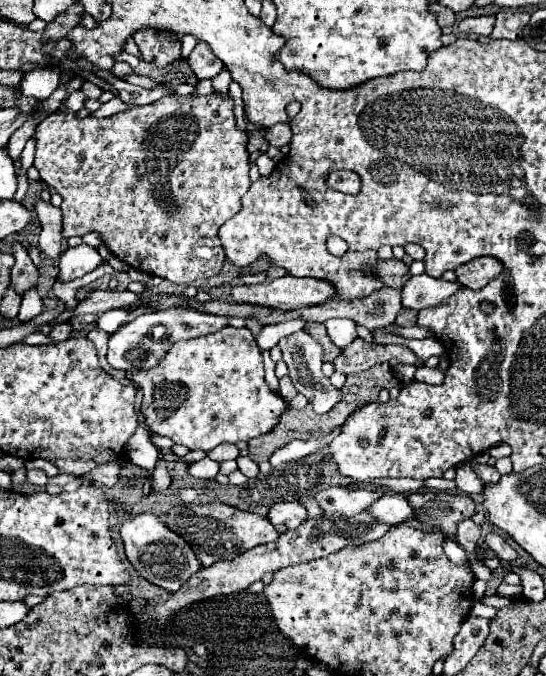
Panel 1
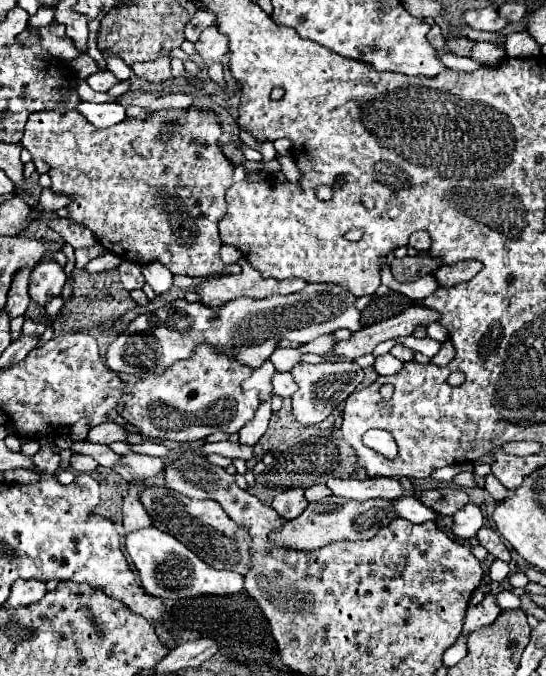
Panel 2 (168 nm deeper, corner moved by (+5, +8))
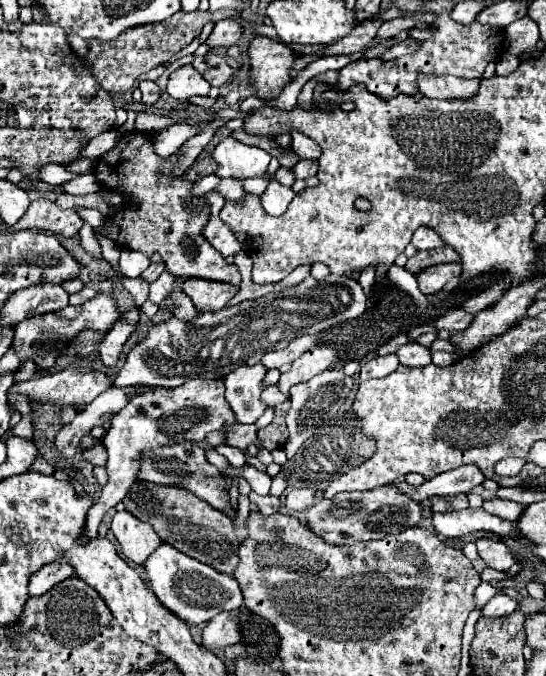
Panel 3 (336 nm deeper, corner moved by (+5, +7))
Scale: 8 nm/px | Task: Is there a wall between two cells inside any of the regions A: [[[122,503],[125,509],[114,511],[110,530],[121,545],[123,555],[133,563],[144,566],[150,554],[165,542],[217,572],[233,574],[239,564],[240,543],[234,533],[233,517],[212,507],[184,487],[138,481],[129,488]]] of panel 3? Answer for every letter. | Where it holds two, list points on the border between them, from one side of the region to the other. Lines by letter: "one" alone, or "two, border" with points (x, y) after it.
A: two, border (124, 510), (127, 510), (141, 521), (148, 522), (162, 541)

